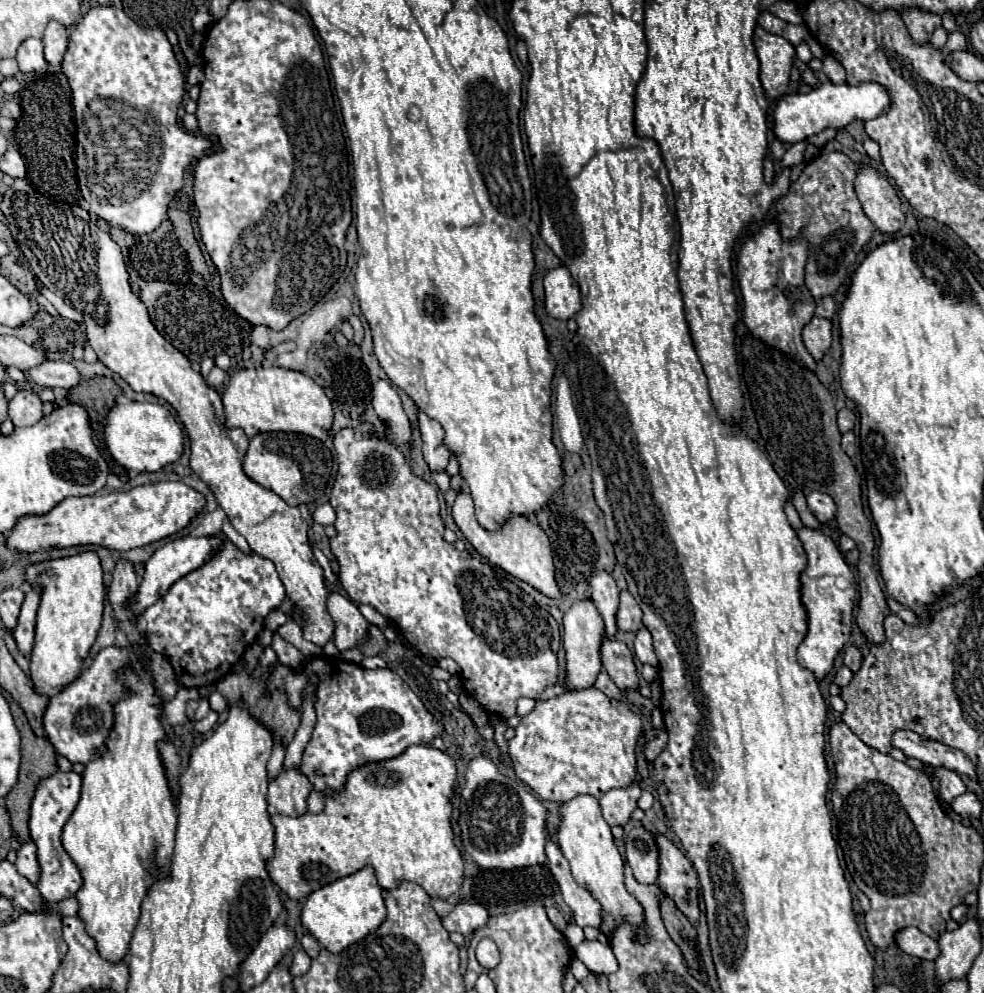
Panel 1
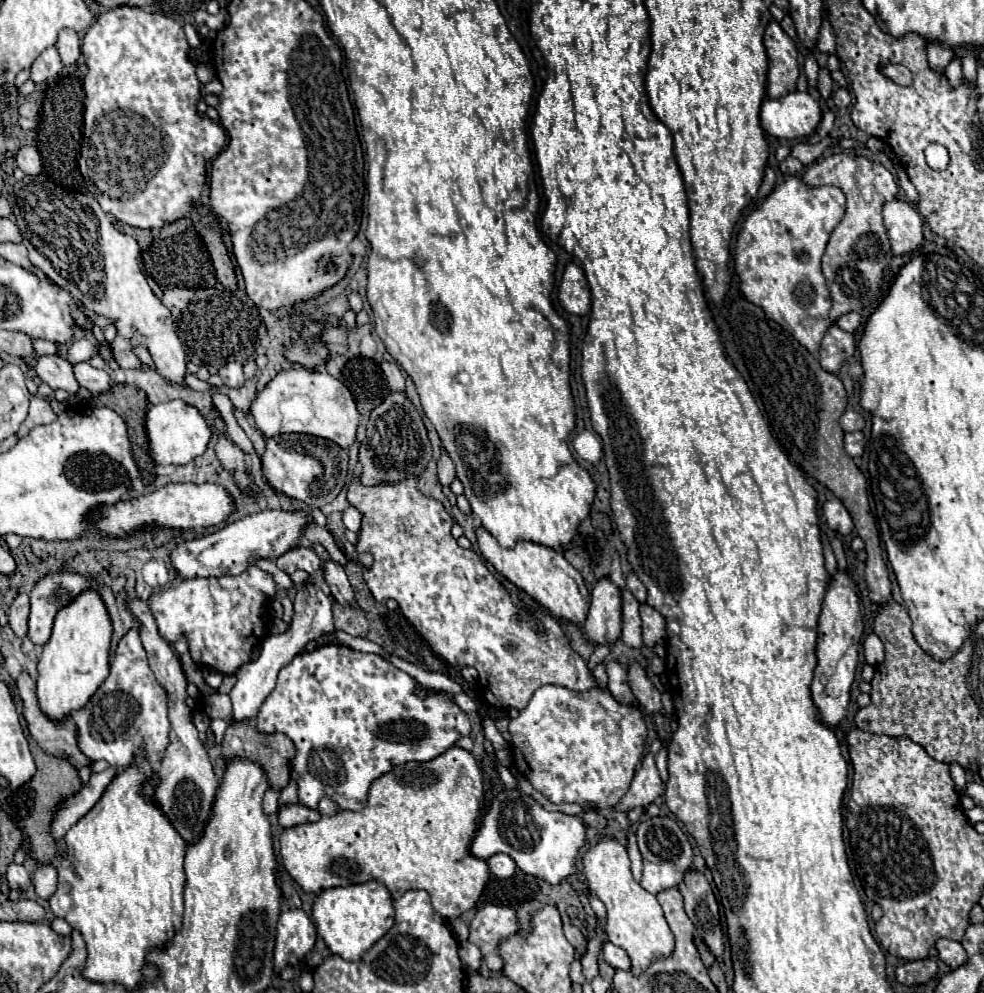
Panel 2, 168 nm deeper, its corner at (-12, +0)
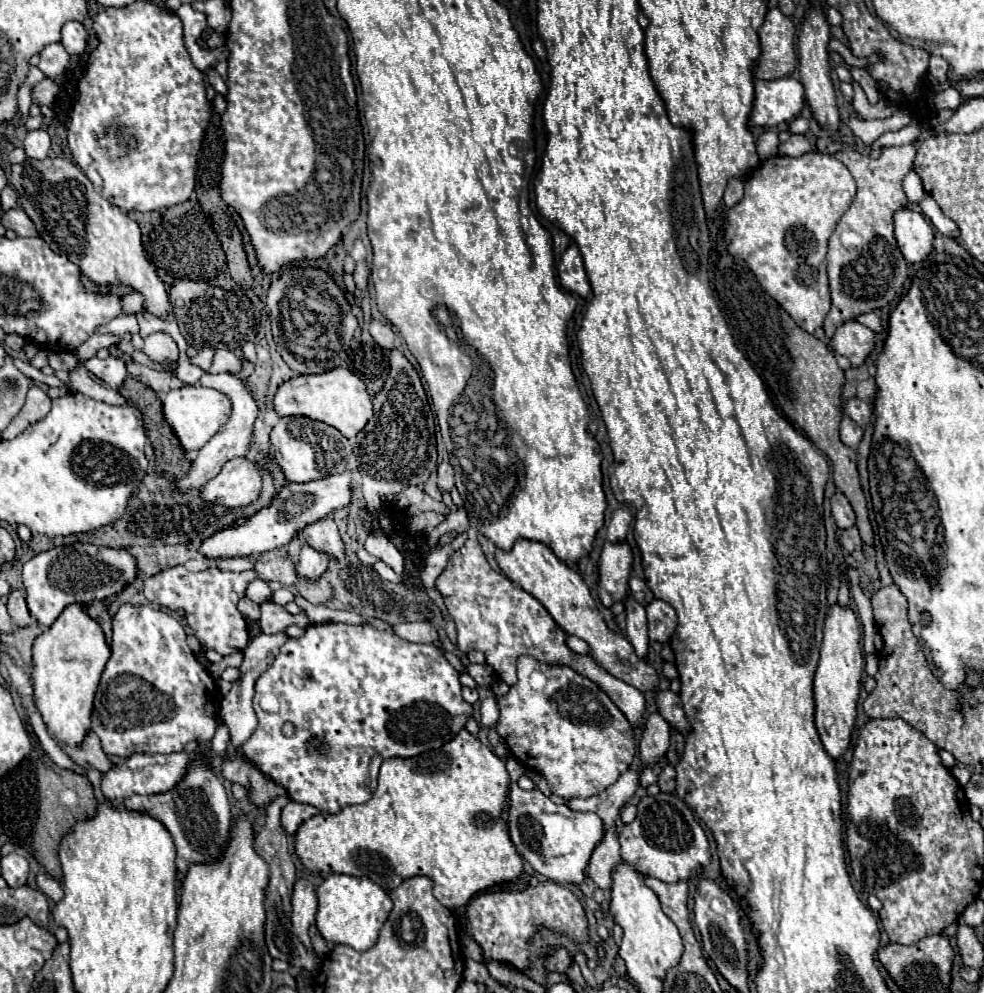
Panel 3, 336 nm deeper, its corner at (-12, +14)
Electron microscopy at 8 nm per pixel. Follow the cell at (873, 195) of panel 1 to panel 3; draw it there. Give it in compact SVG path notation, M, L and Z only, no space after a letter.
M903 207L895 213L895 237L907 263L927 261L933 251L933 235L933 227L919 211Z

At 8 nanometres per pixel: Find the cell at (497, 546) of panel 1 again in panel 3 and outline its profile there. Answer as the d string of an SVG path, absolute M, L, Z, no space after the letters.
M521 539L513 545L511 551L497 549L497 563L499 563L501 571L513 583L521 585L527 593L531 593L549 611L553 621L565 633L575 635L589 645L589 649L591 649L589 655L599 663L601 669L605 669L607 673L611 673L613 677L617 677L621 681L633 685L641 693L657 689L657 685L659 685L657 671L653 667L649 667L647 663L643 663L635 655L631 643L625 637L617 635L615 631L611 631L605 625L605 619L603 619L599 607L595 605L595 599L591 597L591 591L583 583L581 575L573 567L559 561L549 547L545 547L543 543L537 543L537 541Z

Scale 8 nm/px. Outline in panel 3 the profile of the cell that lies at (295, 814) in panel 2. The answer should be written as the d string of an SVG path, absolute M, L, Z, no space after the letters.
M289 801L283 811L281 811L281 825L283 829L289 833L289 835L295 835L299 825L303 821L307 821L309 817L317 815L319 809L315 809L313 805L303 805L303 803L295 803L295 801Z

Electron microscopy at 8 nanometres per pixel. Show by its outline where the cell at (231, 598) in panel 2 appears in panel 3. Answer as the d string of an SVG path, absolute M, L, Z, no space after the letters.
M177 565L147 579L145 597L151 603L159 603L167 609L183 609L195 637L205 649L215 649L221 655L231 655L233 651L241 651L249 641L247 623L237 611L237 601L245 595L245 589L253 579L253 571L225 573L215 567L209 567L207 571L191 573L185 567Z

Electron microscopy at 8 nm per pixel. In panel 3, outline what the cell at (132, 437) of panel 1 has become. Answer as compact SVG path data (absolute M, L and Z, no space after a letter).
M185 385L181 389L173 389L163 397L163 413L167 423L177 433L185 451L199 451L229 419L231 415L231 401L225 393L201 387L201 385Z

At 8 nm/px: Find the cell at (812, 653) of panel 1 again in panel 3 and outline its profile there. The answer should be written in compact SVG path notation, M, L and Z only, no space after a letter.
M833 605L825 617L823 629L823 645L821 645L821 659L815 673L815 725L821 737L821 743L829 757L839 759L845 755L851 733L855 727L857 717L857 701L859 701L859 685L861 673L865 667L865 659L861 653L861 629L857 623L855 613L849 607Z

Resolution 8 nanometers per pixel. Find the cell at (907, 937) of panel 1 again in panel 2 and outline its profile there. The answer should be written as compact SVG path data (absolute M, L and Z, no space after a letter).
M939 939L939 941L935 943L935 947L937 947L937 951L939 951L941 961L945 961L949 967L955 969L955 967L965 965L965 961L967 961L967 953L965 953L965 949L961 947L959 941Z

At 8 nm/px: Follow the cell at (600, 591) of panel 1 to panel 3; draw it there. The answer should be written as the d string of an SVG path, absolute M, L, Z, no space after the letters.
M629 597L625 605L627 605L627 639L633 645L639 659L645 659L647 651L649 651L645 607L639 605L633 597Z

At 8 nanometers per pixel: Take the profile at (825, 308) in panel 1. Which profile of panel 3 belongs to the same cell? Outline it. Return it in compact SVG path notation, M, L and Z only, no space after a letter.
M865 313L865 315L859 315L857 321L863 323L863 325L867 325L869 329L873 329L873 331L877 331L877 333L881 333L881 331L885 329L885 327L883 327L883 319L881 319L877 313Z

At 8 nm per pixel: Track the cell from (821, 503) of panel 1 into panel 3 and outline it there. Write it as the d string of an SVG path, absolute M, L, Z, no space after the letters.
M837 491L831 497L831 511L833 511L833 519L839 529L849 529L855 525L855 513L853 513L847 497L841 491Z

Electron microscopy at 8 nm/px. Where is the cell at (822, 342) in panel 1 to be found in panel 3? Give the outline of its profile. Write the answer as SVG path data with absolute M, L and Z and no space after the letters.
M851 321L835 331L835 337L831 339L831 349L847 357L853 367L861 367L875 349L875 343L877 343L875 331L857 321Z

